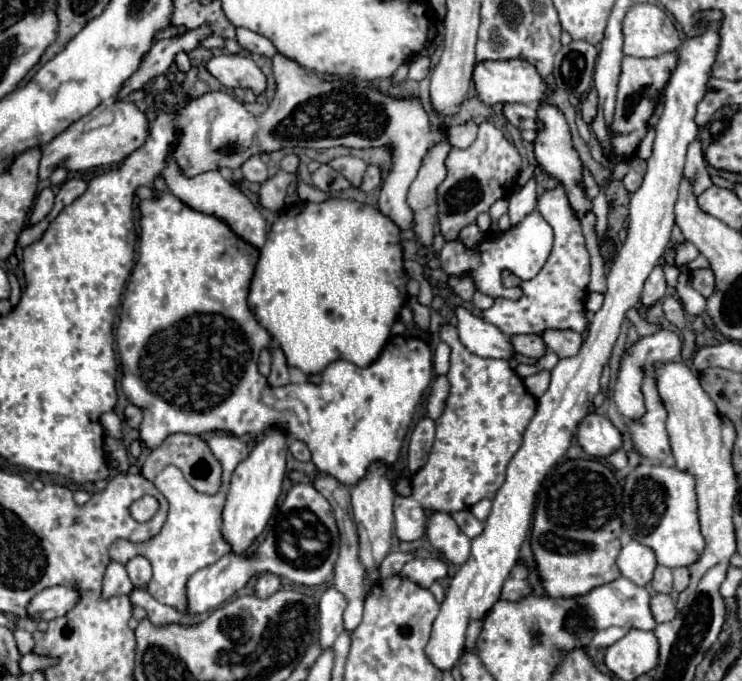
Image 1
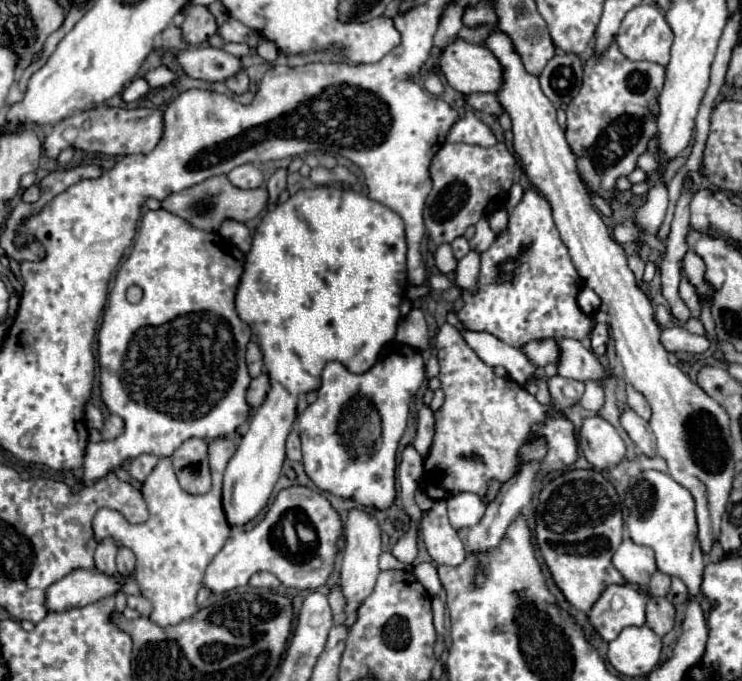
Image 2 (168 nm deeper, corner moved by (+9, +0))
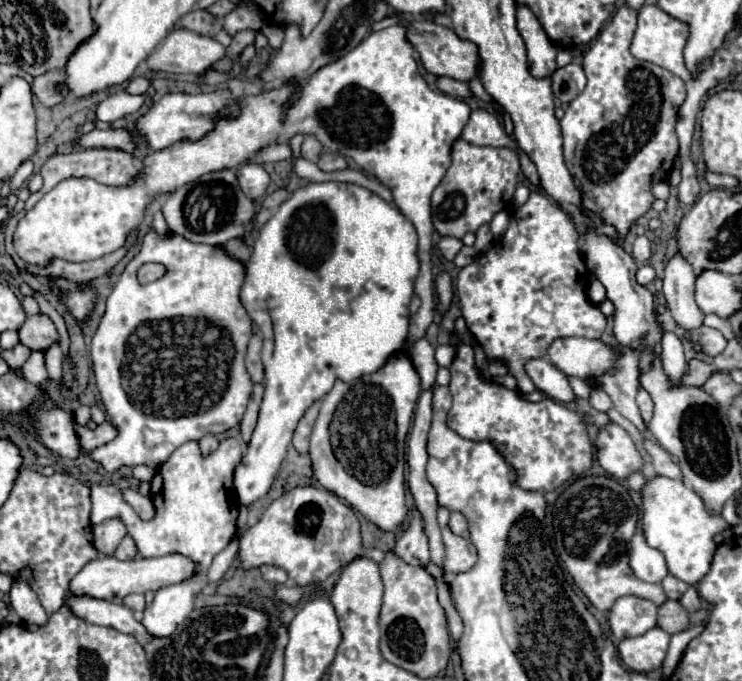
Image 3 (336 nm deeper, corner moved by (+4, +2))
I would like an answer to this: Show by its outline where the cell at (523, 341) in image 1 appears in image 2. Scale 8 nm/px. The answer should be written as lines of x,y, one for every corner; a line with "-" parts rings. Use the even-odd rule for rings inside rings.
531,340
523,346
525,356
535,364
535,366
545,366
547,362
557,362
559,358
559,350
557,350
557,342
555,340

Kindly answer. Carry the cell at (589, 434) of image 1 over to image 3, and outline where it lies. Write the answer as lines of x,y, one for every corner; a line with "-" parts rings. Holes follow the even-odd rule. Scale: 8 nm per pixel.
610,422
598,432
596,448
600,466
616,480
626,480
630,474
640,472
644,466
644,460
632,438
618,424

